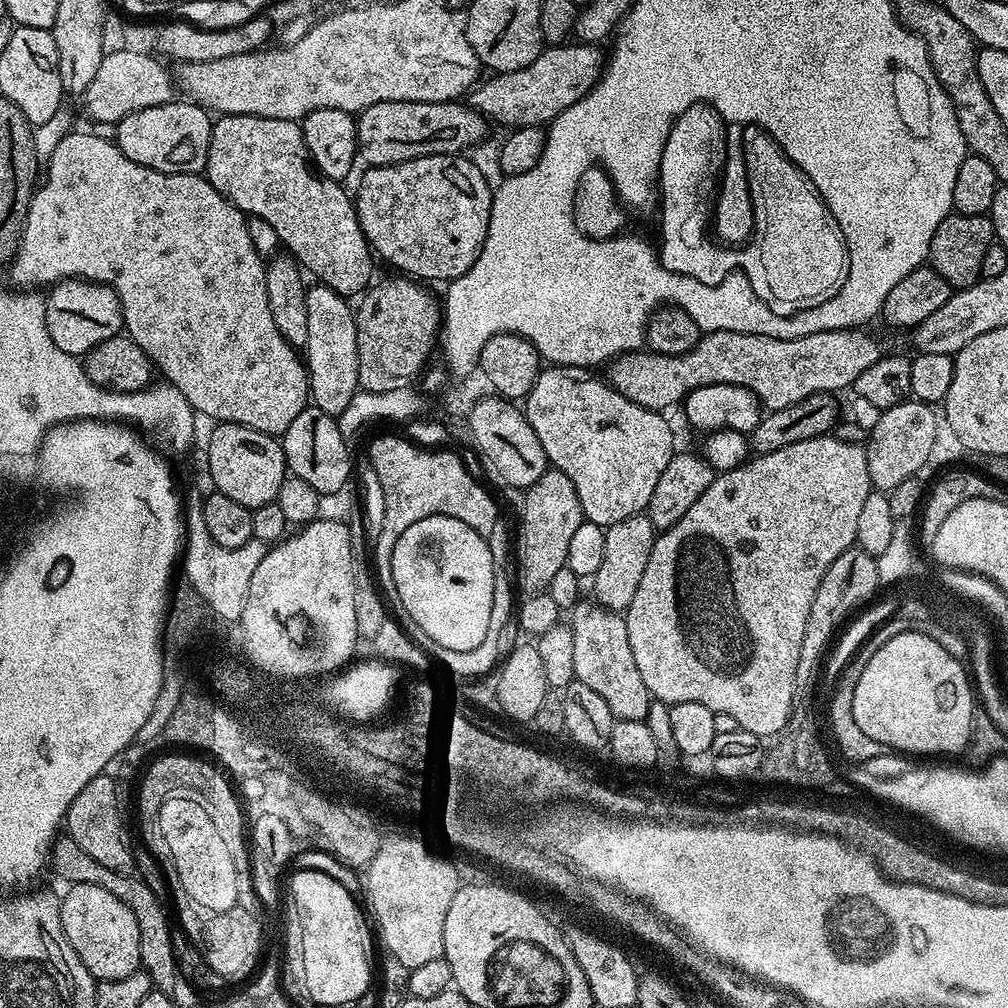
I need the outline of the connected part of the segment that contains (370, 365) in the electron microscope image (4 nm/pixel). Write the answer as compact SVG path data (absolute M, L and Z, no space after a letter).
M396 274L393 277L393 280L384 280L381 284L373 283L363 293L359 301L360 308L358 304L355 309L358 330L358 378L360 388L366 392L385 392L409 387L413 383L411 380L425 371L424 363L427 362L428 355L436 344L436 335L439 337L442 332L442 308L437 297L435 300L424 289L427 287L423 283L407 275Z

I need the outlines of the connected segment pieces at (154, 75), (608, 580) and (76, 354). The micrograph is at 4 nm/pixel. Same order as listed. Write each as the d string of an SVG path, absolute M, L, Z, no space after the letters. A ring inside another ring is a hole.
M127 46L117 53L110 53L102 58L102 66L98 66L98 74L94 74L92 88L95 89L96 104L101 108L102 119L116 124L132 112L146 110L150 106L162 106L173 103L175 92L178 92L171 71L167 72L155 55L147 56L144 52L135 52ZM108 87L108 89L104 89ZM116 87L116 89L112 89ZM100 88L100 89L99 89Z
M641 514L639 516L631 516L630 518L622 518L622 522L614 522L613 524L607 525L606 528L606 554L602 556L602 566L598 566L598 570L596 571L596 575L591 577L590 584L592 584L592 588L596 591L595 599L599 601L599 603L603 604L604 607L610 608L613 610L624 610L627 609L628 604L630 602L634 602L634 593L638 591L638 582L642 582L642 574L646 571L646 562L650 562L650 550L654 546L654 542L656 541L656 537L658 535L658 530L655 528L650 522L650 518L647 514Z
M73 278L51 285L49 292L52 293L46 296L44 317L46 318L46 326L50 330L50 338L54 338L54 346L58 346L58 350L70 354L73 358L83 358L94 346L121 335L124 328L124 311L120 305L118 294L108 285L96 284L92 280Z

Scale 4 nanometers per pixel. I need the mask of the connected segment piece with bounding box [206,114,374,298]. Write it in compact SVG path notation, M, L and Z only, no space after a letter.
M221 115L212 125L212 137L210 138L210 150L208 151L208 166L206 169L206 179L212 183L214 190L218 190L227 200L233 204L245 217L257 216L270 226L274 226L274 234L281 245L284 244L289 253L295 256L296 263L300 265L305 273L316 275L315 279L345 298L359 297L373 283L372 260L374 253L371 244L364 236L362 226L356 217L356 205L353 197L344 193L345 185L343 183L331 180L329 176L323 176L316 171L316 165L312 163L312 157L308 155L308 147L304 141L304 129L297 121L279 120L278 118L266 118L265 116L229 116Z

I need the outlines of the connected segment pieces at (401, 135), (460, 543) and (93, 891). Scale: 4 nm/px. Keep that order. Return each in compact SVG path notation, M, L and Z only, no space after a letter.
M387 100L386 102L374 102L374 106L364 109L363 112L356 116L356 151L361 161L365 160L365 165L377 168L383 164L397 164L403 160L413 160L414 158L422 158L423 156L433 156L435 152L445 154L456 154L461 150L468 150L471 144L476 144L484 135L487 134L490 124L485 117L481 116L475 108L464 102L449 102L446 104L427 104L426 102L418 102L417 100Z
M431 516L414 522L394 546L392 555L394 596L400 599L404 612L433 640L436 648L461 652L482 646L486 626L490 626L490 610L494 598L494 562L487 539L479 536L456 516Z
M73 884L69 887L68 893L63 893L60 902L60 921L62 930L82 966L92 975L92 979L99 982L101 980L117 980L126 978L126 974L134 974L141 967L139 958L139 928L138 919L132 912L127 902L120 901L110 894L109 890L104 890L94 884Z

